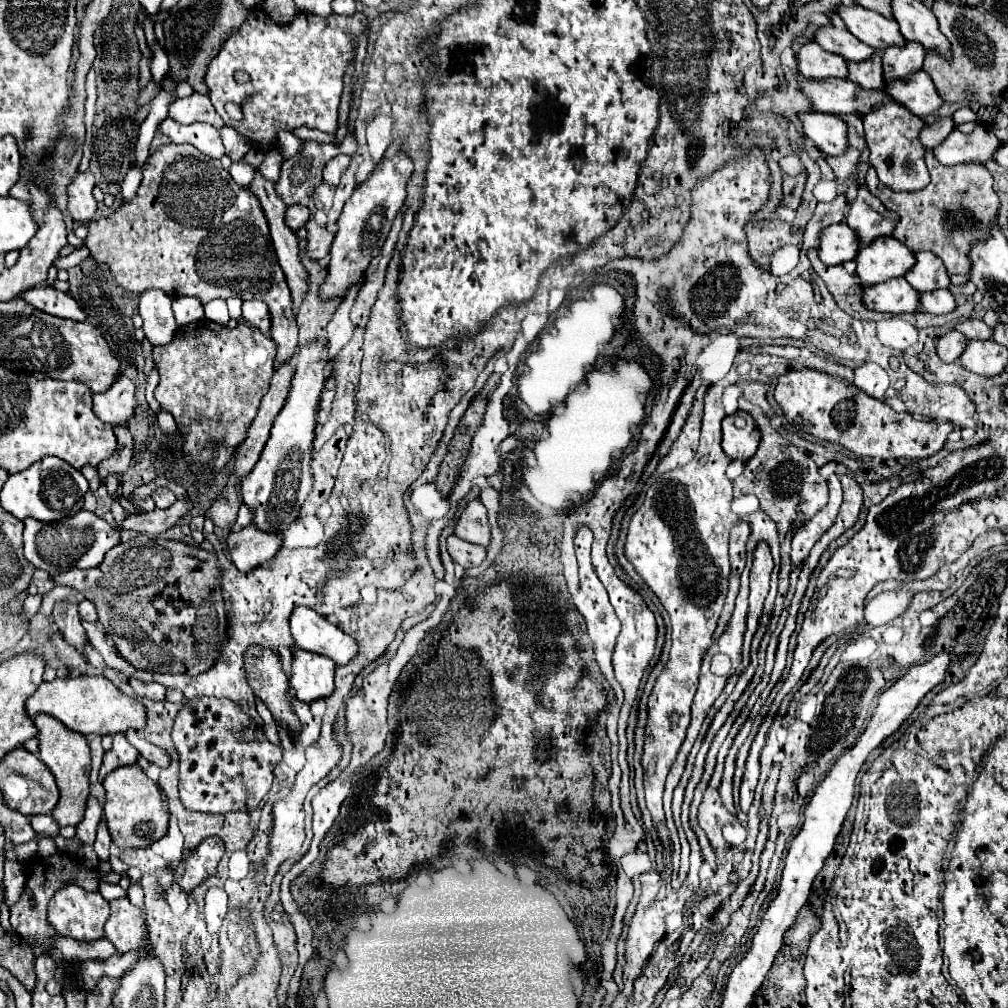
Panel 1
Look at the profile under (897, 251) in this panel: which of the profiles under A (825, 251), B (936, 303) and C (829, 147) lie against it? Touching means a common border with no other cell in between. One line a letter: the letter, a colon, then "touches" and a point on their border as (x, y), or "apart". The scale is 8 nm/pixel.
A: touches (856, 253)
B: apart
C: apart

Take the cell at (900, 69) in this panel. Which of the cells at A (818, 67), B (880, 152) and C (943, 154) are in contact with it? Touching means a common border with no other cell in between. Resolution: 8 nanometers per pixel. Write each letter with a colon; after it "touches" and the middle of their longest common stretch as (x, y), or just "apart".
A: apart
B: apart
C: apart

